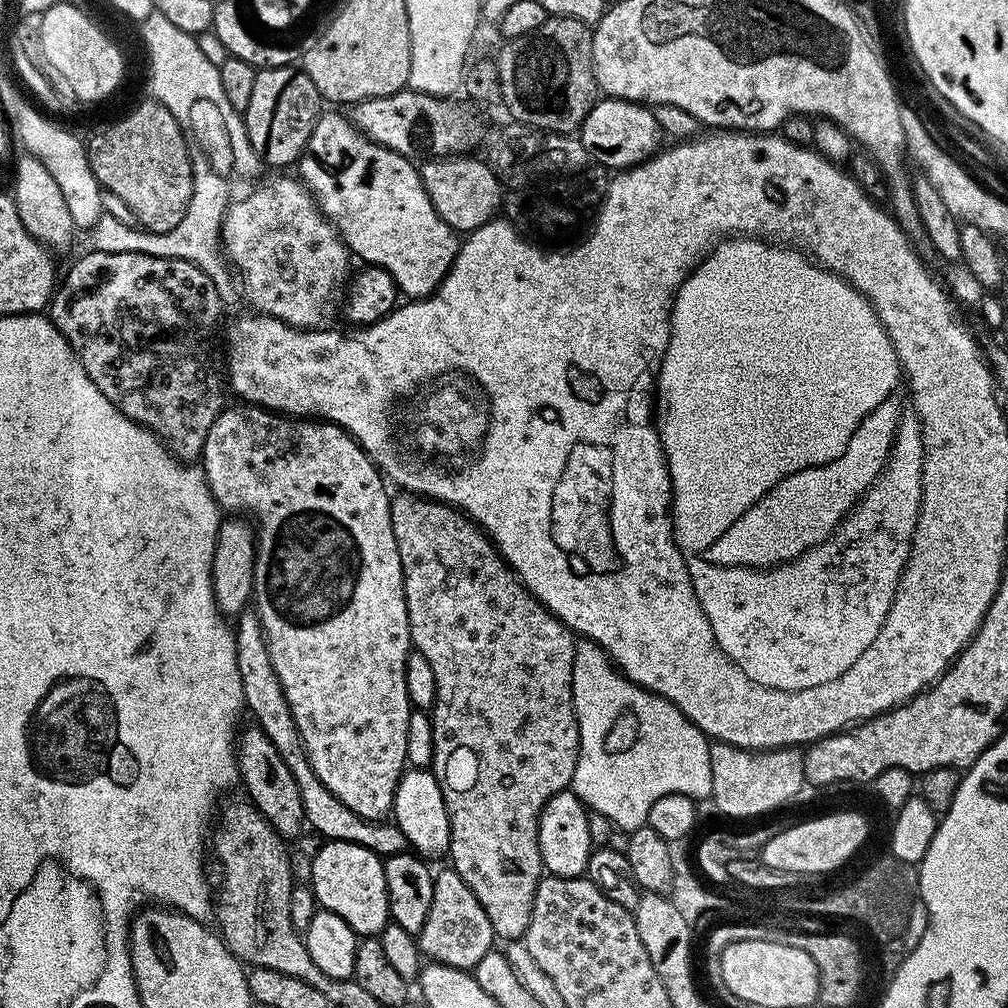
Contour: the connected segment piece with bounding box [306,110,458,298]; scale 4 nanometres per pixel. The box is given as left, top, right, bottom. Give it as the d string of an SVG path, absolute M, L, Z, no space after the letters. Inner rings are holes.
M328 110L317 120L314 130L308 139L306 150L316 150L316 154L332 156L332 164L340 166L344 160L354 160L358 174L372 176L372 182L380 184L380 190L404 190L404 200L408 198L408 212L404 214L404 222L392 216L392 242L390 246L378 246L378 262L376 266L384 268L391 274L397 289L408 298L431 296L448 275L452 264L456 261L458 236L450 225L442 220L431 204L417 165L407 156L394 150L375 144L370 137L364 135L347 115L339 116L339 111Z

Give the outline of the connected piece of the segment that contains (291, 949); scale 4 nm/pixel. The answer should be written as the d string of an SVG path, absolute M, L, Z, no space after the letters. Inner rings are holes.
M251 802L245 804L232 804L224 812L224 817L220 820L220 825L216 828L216 833L212 836L212 852L216 855L216 864L220 867L220 889L215 889L214 892L214 912L216 908L216 920L220 923L218 927L219 935L222 937L228 949L232 952L237 960L243 962L245 965L251 966L253 969L269 968L275 972L281 972L287 976L298 978L302 982L306 982L310 986L314 986L322 993L323 996L329 997L331 995L330 988L334 986L334 981L331 976L327 976L322 970L318 970L318 966L314 966L314 962L308 953L307 943L302 939L301 933L292 924L290 918L290 906L292 905L292 889L294 887L294 879L292 880L292 864L288 861L288 852L284 849L285 841L279 836L274 829L268 825L268 821L264 819L263 814L257 810L256 805Z

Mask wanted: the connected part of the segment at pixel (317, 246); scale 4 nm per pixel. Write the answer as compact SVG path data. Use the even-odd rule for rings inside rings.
M299 179L293 180L276 180L273 184L264 184L257 192L249 194L245 200L229 203L228 211L224 213L224 226L222 229L222 248L225 253L230 257L232 255L231 263L236 263L235 271L238 273L238 280L244 283L244 292L248 295L248 300L253 304L257 313L265 316L272 316L276 320L280 320L284 324L290 324L293 328L301 330L312 330L317 327L316 324L324 316L324 307L328 304L328 299L332 296L332 291L336 288L336 283L344 276L344 271L348 268L348 260L350 261L350 253L344 247L343 240L340 239L335 228L325 218L324 214L320 211L316 202L310 197L310 193L305 188Z

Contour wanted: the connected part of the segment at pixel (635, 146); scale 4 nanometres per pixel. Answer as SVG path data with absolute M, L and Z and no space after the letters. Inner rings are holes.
M603 97L595 102L578 130L578 139L588 154L616 172L643 164L655 155L661 147L660 138L662 131L647 105L616 97Z

